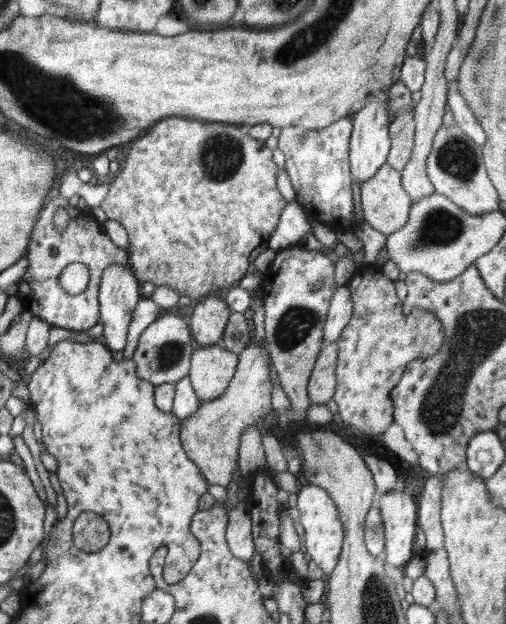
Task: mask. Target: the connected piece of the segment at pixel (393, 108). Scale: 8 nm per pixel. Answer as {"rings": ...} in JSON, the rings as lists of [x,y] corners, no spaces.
{"rings":[[[397,81],[386,91],[389,103],[388,115],[392,117],[389,123],[391,150],[387,157],[387,164],[396,171],[405,168],[411,156],[415,140],[414,107],[411,92],[405,85]]]}

